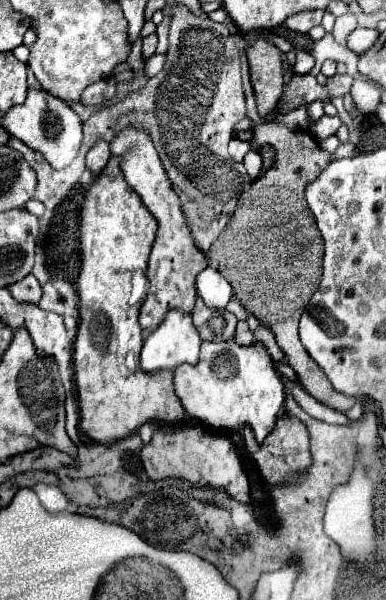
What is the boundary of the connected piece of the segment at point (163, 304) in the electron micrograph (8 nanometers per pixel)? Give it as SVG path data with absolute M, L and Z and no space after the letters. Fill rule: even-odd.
M128 128L112 140L110 150L114 156L120 156L120 168L122 168L124 180L140 196L142 204L150 210L150 214L158 222L158 232L156 232L152 252L148 258L148 268L146 268L146 278L150 282L150 290L140 306L140 324L144 330L152 332L152 328L158 328L158 322L164 320L168 310L176 308L186 314L192 314L194 302L196 302L194 278L200 270L204 270L208 266L208 260L194 246L190 228L180 210L180 200L178 200L176 192L172 190L170 180L166 178L162 160L158 156L154 144L150 142L150 136L146 136L146 132Z

